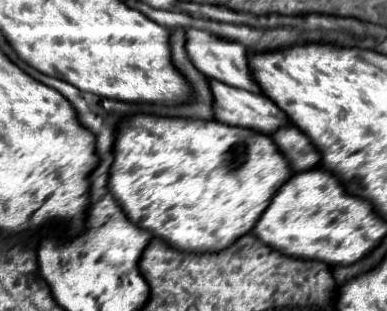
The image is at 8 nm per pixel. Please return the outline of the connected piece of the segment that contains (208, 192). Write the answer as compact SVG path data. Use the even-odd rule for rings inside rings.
M139 114L139 116L127 118L127 122L123 122L123 126L119 126L119 134L117 134L115 146L113 146L113 156L114 160L109 173L109 192L113 194L117 204L123 206L125 216L131 222L135 222L139 228L151 232L155 238L161 238L163 242L167 242L171 248L181 250L181 252L193 252L193 254L207 254L207 252L225 250L235 240L249 234L253 230L255 222L259 220L259 216L263 214L263 210L269 206L273 194L287 182L287 178L291 178L291 174L289 174L291 168L287 166L287 160L283 158L283 154L279 154L279 150L275 150L275 142L271 138L267 138L265 134L255 134L255 130L243 130L237 126L227 126L223 122L203 122L203 120L187 120L187 118L161 118L161 116Z

